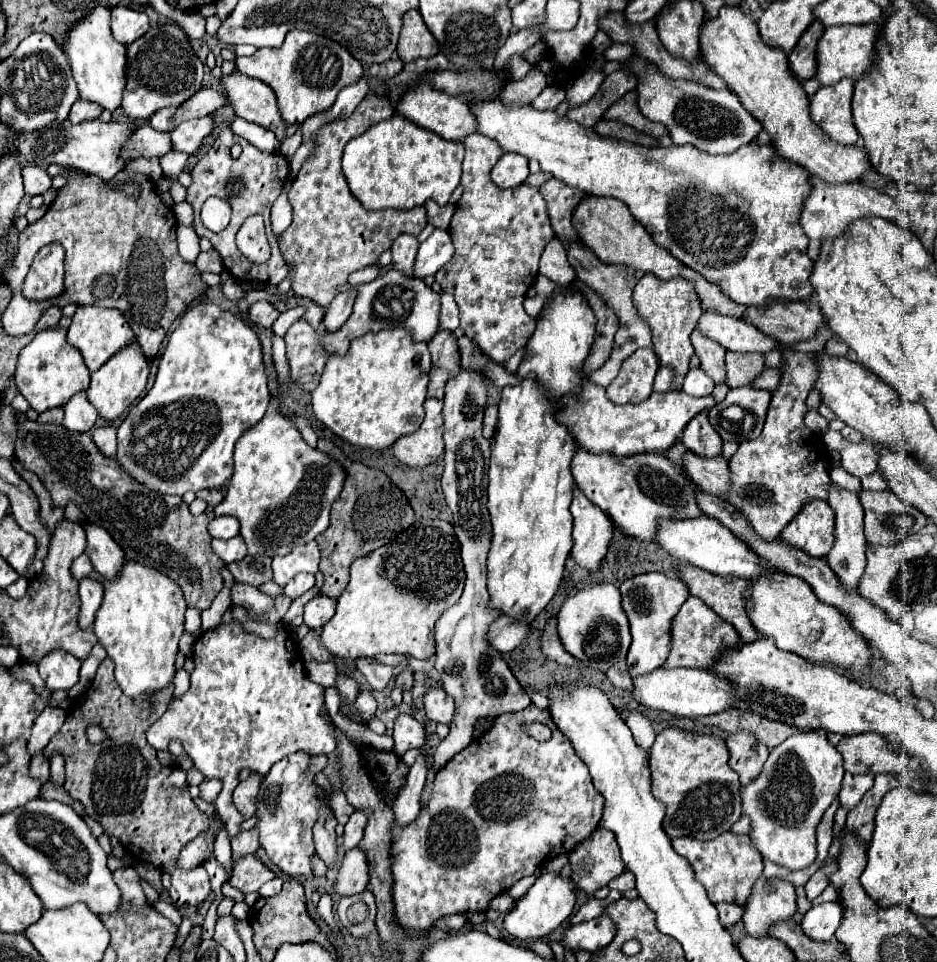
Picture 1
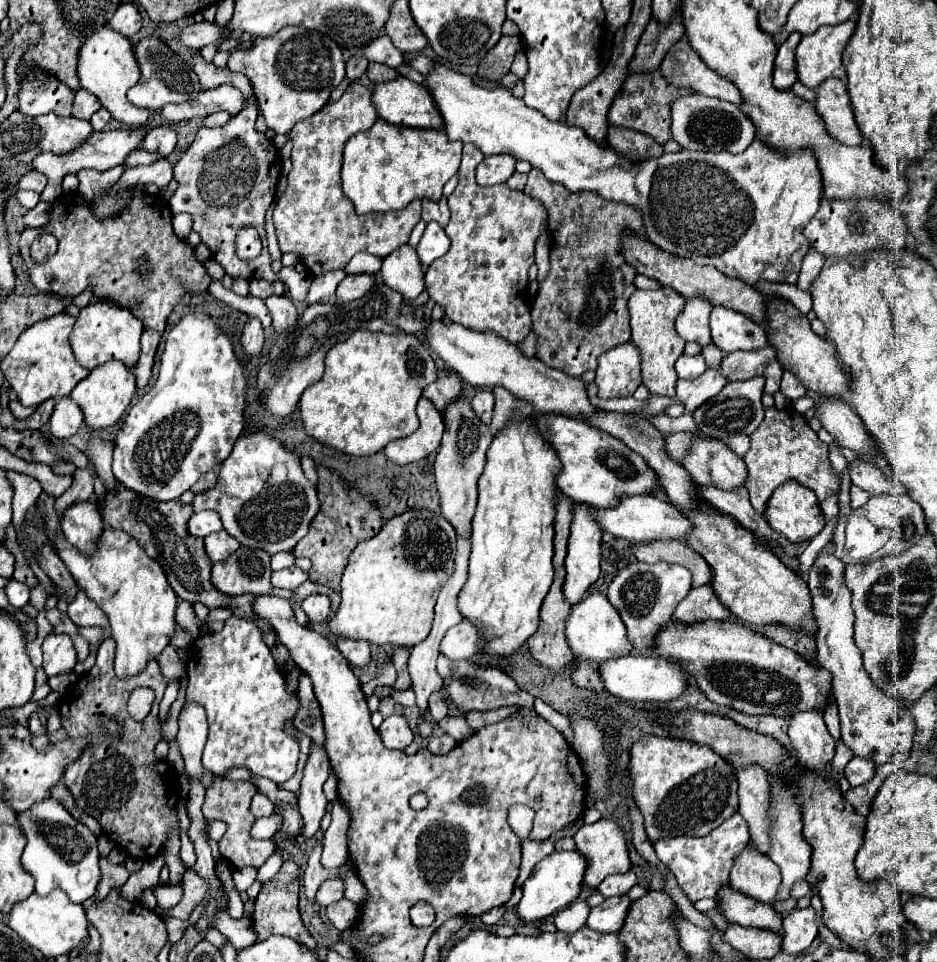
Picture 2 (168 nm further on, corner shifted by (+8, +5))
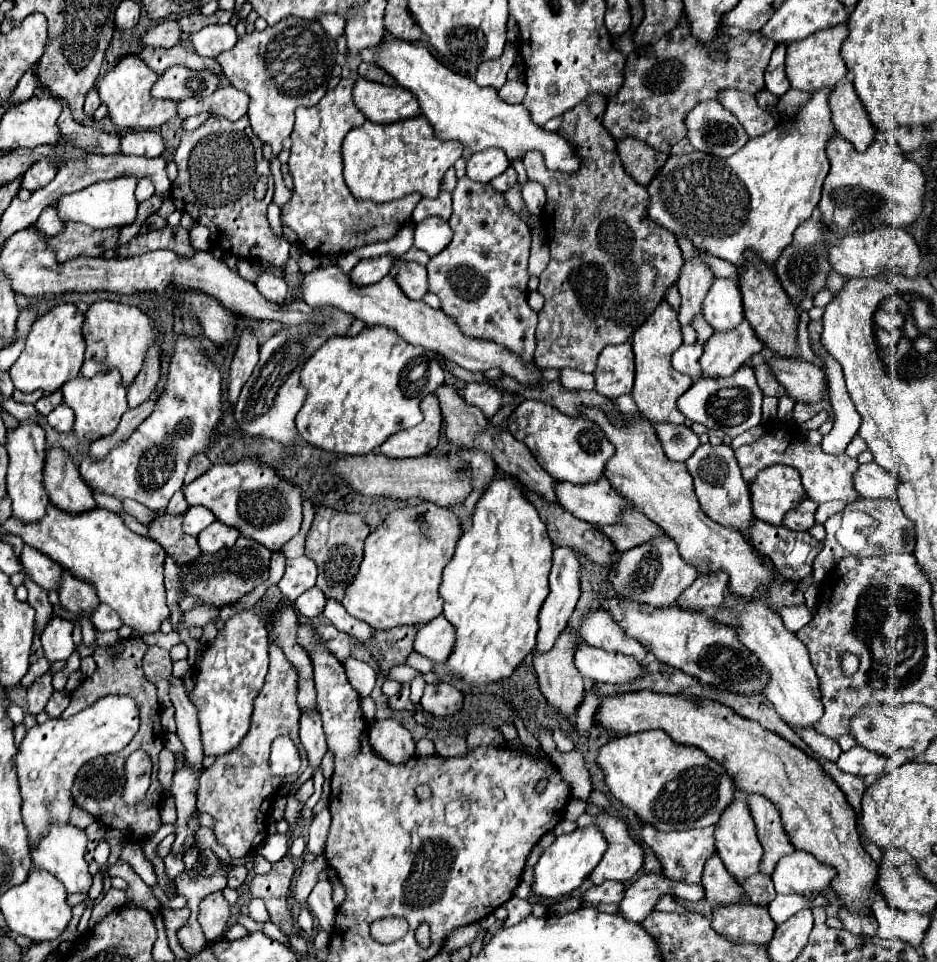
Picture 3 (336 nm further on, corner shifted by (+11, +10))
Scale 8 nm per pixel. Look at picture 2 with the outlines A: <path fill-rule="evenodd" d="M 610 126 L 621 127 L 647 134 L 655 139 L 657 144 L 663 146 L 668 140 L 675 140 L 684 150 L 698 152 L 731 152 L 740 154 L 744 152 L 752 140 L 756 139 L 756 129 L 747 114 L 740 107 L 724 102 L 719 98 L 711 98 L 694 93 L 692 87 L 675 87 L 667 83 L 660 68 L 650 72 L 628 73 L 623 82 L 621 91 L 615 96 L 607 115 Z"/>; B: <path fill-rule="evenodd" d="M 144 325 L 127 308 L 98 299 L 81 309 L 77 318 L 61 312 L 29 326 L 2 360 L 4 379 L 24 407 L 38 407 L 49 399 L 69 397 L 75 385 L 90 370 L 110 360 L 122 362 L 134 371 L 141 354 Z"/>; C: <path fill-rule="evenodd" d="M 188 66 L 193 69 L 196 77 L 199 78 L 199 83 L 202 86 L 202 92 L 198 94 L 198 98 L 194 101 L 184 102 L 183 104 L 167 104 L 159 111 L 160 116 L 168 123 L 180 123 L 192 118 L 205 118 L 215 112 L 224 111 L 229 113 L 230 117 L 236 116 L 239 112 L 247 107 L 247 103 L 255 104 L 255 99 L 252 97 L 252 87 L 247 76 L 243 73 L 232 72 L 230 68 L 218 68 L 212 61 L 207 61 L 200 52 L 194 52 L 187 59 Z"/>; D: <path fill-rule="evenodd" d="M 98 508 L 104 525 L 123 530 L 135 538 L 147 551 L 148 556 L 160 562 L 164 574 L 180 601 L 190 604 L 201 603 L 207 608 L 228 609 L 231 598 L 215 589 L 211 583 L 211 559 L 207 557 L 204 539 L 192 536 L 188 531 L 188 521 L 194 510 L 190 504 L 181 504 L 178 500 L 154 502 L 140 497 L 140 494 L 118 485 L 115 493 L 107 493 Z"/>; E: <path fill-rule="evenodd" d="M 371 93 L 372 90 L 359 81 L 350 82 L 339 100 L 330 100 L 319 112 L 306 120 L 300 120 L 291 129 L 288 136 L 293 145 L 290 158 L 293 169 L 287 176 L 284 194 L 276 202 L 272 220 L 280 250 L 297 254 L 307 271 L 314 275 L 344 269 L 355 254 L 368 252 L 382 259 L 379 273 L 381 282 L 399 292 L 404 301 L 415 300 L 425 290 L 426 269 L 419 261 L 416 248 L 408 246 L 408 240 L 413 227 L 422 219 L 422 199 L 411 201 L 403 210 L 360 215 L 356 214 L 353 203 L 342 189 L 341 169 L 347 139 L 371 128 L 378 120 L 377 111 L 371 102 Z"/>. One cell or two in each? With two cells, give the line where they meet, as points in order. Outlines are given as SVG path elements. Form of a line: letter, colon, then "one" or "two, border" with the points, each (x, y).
A: two, border (693, 93), (677, 98), (670, 106), (670, 132), (672, 138)
B: two, border (76, 318), (69, 334), (69, 343), (76, 359), (89, 370)
C: two, border (202, 89), (214, 88), (220, 84), (229, 84), (236, 87), (248, 102)
D: one
E: two, border (407, 243), (404, 243), (382, 259)

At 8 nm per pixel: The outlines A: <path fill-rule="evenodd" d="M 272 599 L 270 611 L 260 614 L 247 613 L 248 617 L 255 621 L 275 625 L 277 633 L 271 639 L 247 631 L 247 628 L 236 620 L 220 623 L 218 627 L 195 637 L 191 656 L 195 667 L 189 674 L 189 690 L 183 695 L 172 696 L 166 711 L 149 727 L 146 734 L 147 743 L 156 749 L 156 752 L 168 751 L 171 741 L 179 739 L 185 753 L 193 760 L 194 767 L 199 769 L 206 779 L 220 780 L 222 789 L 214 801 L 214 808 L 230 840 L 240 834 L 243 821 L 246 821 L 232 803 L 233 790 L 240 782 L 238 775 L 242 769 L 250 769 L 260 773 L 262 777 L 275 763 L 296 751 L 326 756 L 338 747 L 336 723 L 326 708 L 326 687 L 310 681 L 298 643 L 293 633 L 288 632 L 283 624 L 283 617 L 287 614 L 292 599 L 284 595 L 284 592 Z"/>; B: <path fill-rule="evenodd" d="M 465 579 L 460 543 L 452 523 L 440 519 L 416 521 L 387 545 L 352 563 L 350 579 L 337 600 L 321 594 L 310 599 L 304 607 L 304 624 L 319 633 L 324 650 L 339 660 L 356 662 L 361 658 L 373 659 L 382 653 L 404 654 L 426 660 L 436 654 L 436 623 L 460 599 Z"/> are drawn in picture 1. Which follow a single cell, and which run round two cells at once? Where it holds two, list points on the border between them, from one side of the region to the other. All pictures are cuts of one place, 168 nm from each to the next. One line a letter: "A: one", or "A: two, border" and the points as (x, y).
A: one
B: two, border (336, 600), (332, 616), (317, 631)

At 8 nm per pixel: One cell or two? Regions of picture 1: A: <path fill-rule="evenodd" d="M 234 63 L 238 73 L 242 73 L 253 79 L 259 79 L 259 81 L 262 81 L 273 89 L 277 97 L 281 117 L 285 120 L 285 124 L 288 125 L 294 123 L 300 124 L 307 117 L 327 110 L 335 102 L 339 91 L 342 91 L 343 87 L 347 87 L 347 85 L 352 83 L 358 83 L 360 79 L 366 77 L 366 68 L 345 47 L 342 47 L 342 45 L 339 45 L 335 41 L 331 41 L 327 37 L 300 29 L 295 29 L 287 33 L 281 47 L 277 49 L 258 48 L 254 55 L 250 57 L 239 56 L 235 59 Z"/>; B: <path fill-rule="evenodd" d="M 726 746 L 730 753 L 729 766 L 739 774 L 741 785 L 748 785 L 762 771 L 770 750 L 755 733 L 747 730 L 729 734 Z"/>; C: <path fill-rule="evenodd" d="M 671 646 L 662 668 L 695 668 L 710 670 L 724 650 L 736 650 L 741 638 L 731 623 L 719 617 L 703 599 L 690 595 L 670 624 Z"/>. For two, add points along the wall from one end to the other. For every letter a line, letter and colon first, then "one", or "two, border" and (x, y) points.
A: one
B: one
C: one

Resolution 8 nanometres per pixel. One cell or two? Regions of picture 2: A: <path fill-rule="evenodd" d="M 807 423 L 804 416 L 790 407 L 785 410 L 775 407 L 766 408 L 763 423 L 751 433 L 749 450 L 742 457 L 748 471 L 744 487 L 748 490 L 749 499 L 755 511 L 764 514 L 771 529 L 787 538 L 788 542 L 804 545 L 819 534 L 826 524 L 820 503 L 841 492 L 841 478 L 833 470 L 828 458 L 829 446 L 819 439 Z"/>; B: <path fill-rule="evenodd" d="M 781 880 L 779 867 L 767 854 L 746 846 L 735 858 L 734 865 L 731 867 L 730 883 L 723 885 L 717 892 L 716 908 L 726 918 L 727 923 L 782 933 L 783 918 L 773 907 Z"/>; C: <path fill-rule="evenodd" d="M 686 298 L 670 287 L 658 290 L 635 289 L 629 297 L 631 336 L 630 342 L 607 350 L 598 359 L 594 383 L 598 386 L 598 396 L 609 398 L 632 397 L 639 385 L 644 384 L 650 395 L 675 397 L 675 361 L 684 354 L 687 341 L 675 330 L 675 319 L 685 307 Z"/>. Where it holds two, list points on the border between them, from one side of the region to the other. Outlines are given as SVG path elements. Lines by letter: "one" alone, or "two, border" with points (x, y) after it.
A: two, border (820, 502), (803, 483), (792, 478), (786, 479), (767, 498), (764, 513)
B: two, border (729, 884), (754, 899), (772, 905)
C: two, border (631, 341), (639, 354), (642, 383)

